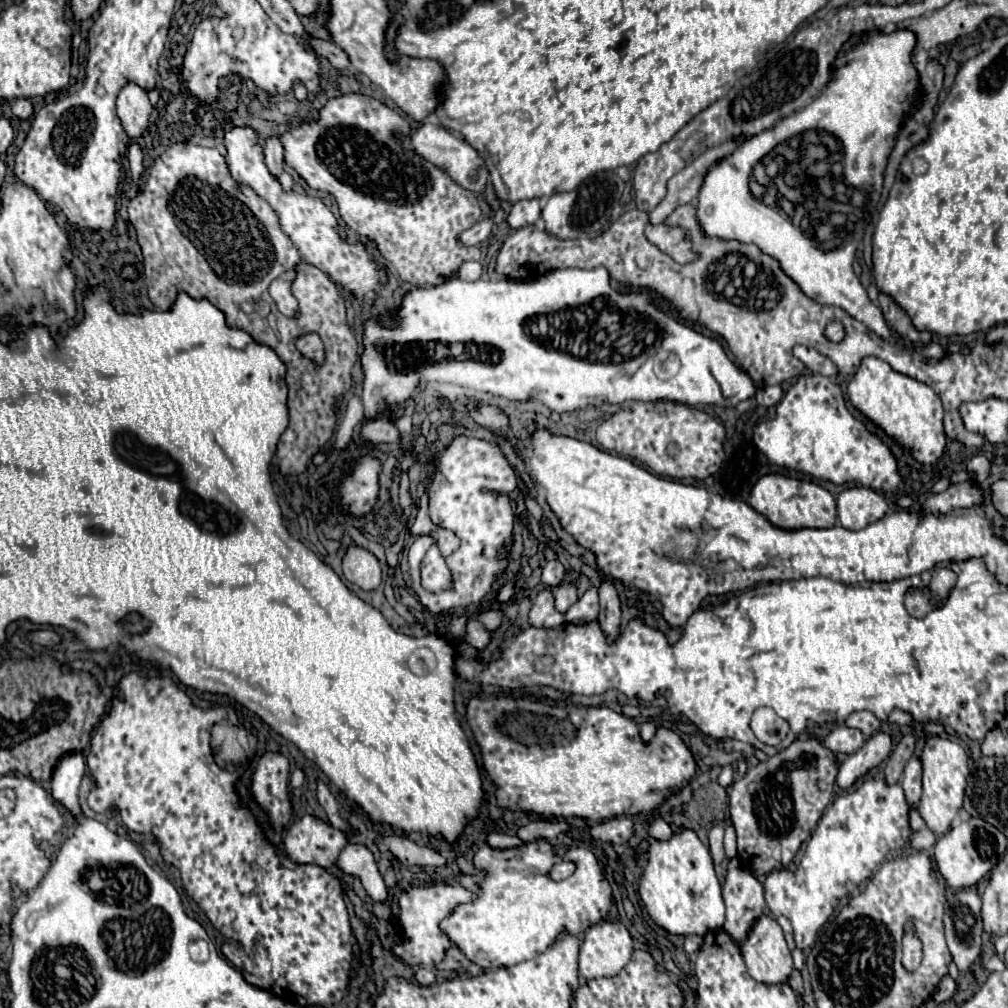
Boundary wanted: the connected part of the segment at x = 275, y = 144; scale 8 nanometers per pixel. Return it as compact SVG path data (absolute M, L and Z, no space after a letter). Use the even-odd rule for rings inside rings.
M270 137L266 139L266 145L264 145L264 163L268 167L268 171L272 171L272 175L280 175L284 171L284 161L282 161L282 145L276 137Z

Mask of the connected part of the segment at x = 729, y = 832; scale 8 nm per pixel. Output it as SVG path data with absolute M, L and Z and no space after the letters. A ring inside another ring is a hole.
M726 827L726 835L724 835L724 851L726 851L726 859L734 859L736 857L736 833L734 827Z

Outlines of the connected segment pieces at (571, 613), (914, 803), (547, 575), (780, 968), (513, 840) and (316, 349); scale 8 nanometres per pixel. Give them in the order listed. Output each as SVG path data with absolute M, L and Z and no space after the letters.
M590 587L564 615L566 623L586 623L598 619L598 591Z
M910 759L904 773L902 773L902 781L900 781L904 795L908 799L910 809L918 809L920 803L920 795L922 795L922 763L918 759Z
M558 559L556 561L548 561L544 565L544 569L542 569L542 583L552 589L552 587L558 587L562 581L564 581L564 567L562 567L562 563Z
M762 915L756 921L748 939L742 943L742 957L752 979L772 985L788 983L792 955L782 927L770 915Z
M490 833L488 845L494 849L508 849L508 847L520 847L522 841L518 837L508 837L504 833Z
M304 333L296 339L296 349L306 357L312 359L316 365L324 363L324 345L316 333Z

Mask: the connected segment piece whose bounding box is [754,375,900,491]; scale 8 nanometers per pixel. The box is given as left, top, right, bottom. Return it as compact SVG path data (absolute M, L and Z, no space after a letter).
M802 375L796 385L788 389L788 393L782 397L778 403L778 419L774 417L768 423L760 423L754 429L754 443L756 448L762 451L770 463L790 469L790 471L800 471L808 473L816 479L832 481L836 485L844 483L856 483L862 487L872 487L874 491L896 491L900 483L898 467L896 467L896 457L890 453L890 449L874 437L862 421L854 419L852 413L846 409L844 395L836 383L832 383L828 377L822 375Z

